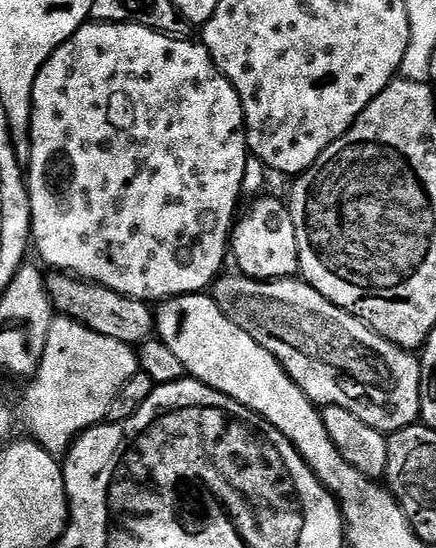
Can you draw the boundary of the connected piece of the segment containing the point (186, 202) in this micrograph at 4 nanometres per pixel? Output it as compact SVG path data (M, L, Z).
M89 21L80 27L74 34L66 40L60 48L42 65L38 77L34 81L34 93L32 94L32 148L30 149L30 161L26 164L26 182L28 185L28 200L32 210L32 233L31 242L34 244L34 251L40 254L39 262L45 268L55 269L60 273L67 273L76 276L78 279L86 279L90 283L97 283L106 289L114 289L131 299L143 299L145 301L163 301L166 299L176 299L180 295L199 295L207 292L215 284L218 276L225 270L224 258L227 260L230 255L230 236L237 218L236 202L242 199L244 190L244 174L246 165L250 158L248 149L248 134L244 131L244 110L242 101L230 85L230 81L216 67L216 63L210 57L210 53L199 42L192 39L171 39L168 35L163 35L160 31L155 31L142 25L118 25L117 23L97 23Z

